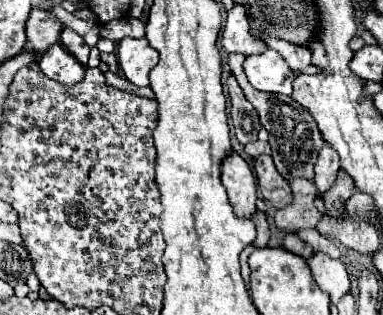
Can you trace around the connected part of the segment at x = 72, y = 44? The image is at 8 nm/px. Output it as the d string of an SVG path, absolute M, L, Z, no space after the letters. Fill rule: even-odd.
M64 28L60 34L60 44L82 64L86 66L88 62L88 54L90 54L90 46L82 40L82 36L78 36L74 30Z

